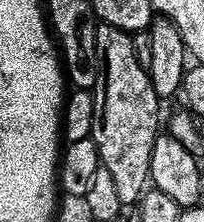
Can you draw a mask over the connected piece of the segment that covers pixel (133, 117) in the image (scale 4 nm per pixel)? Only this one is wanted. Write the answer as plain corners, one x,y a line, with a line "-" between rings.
98,22
93,32
92,46
97,46
101,58
99,66
99,89
93,91
93,130
91,138
97,147
100,166
107,168
114,181
116,194
123,205
133,205
140,200
150,186
149,166
151,149
155,145
157,106
159,100
149,80
149,72
137,60
133,48
134,36
115,25

